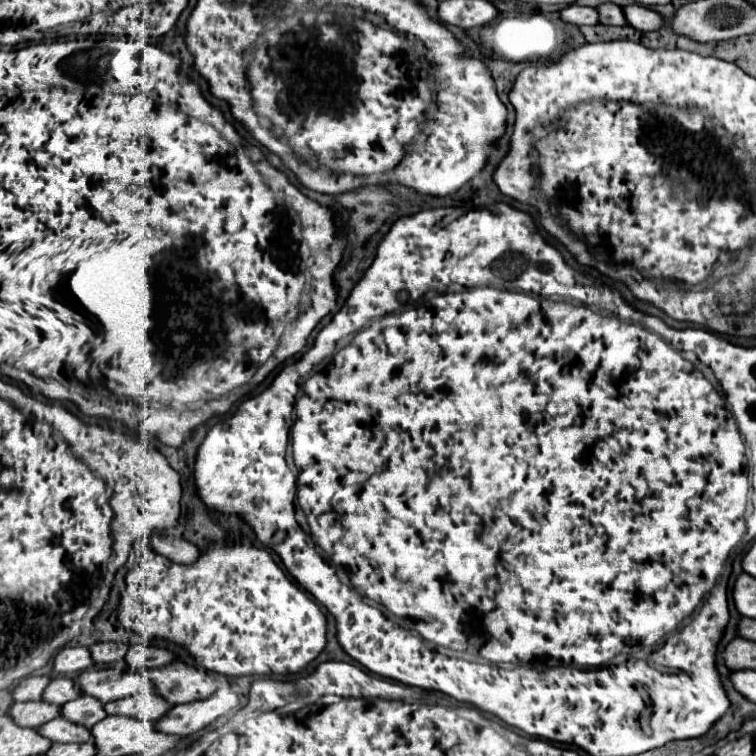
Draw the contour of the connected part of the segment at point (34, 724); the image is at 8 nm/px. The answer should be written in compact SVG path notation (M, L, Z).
M39 700L39 702L17 702L9 710L9 716L13 716L17 724L27 726L27 728L39 728L45 722L57 718L59 714L61 714L61 706L45 702L45 700Z

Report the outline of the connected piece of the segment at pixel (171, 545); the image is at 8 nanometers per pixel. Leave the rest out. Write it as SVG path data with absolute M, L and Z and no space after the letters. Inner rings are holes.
M151 538L151 544L155 546L155 550L169 558L175 564L191 564L195 562L201 552L197 550L197 546L193 546L187 540L177 540L177 538Z

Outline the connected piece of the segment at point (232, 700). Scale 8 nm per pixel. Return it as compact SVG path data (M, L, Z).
M221 686L207 700L173 706L161 720L155 722L155 728L159 728L161 732L177 734L177 736L189 736L213 724L219 716L227 714L235 706L237 706L235 692L229 686Z

